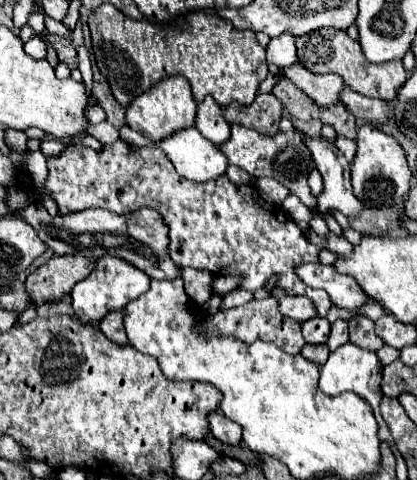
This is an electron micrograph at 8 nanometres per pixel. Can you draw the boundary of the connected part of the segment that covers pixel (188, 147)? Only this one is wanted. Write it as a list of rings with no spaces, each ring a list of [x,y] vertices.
[[[122,126],[122,128],[120,128],[120,136],[122,136],[122,140],[128,140],[128,142],[140,146],[140,148],[142,148],[142,146],[158,146],[158,148],[172,160],[172,164],[176,166],[176,170],[178,170],[184,178],[194,180],[194,182],[208,182],[208,180],[214,180],[214,178],[226,174],[226,168],[228,168],[228,158],[220,152],[220,148],[214,146],[208,138],[204,138],[194,126],[182,128],[182,130],[178,130],[178,132],[170,134],[170,136],[166,136],[164,140],[158,140],[158,142],[146,140],[140,132],[134,132],[134,130],[128,128],[128,126]]]

